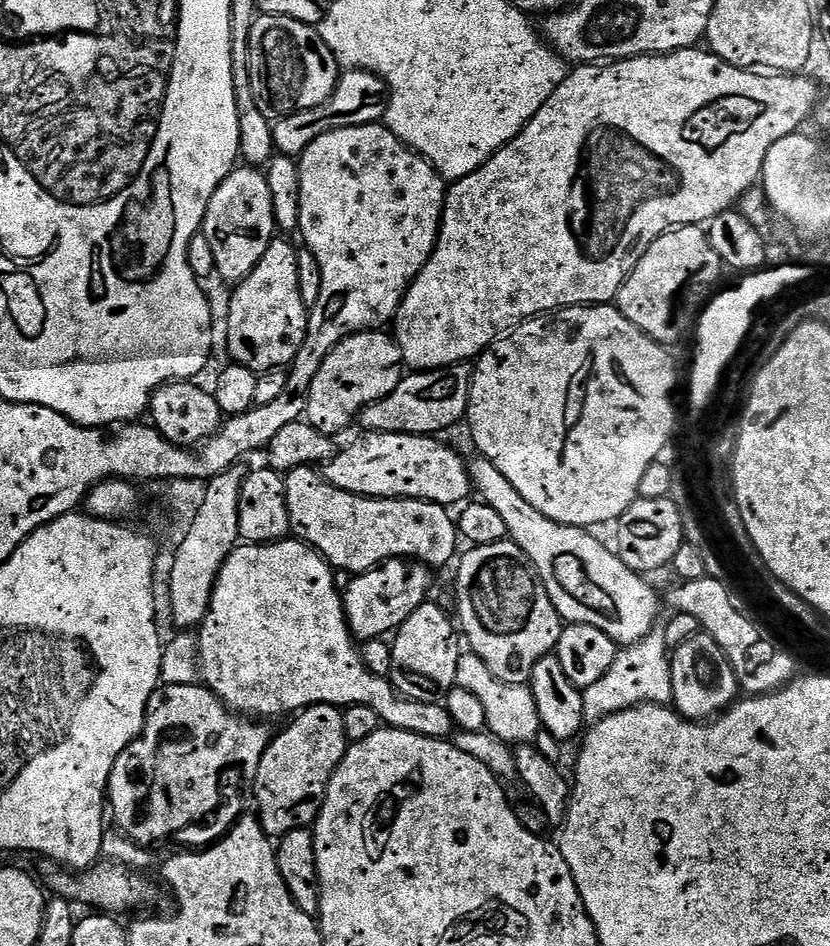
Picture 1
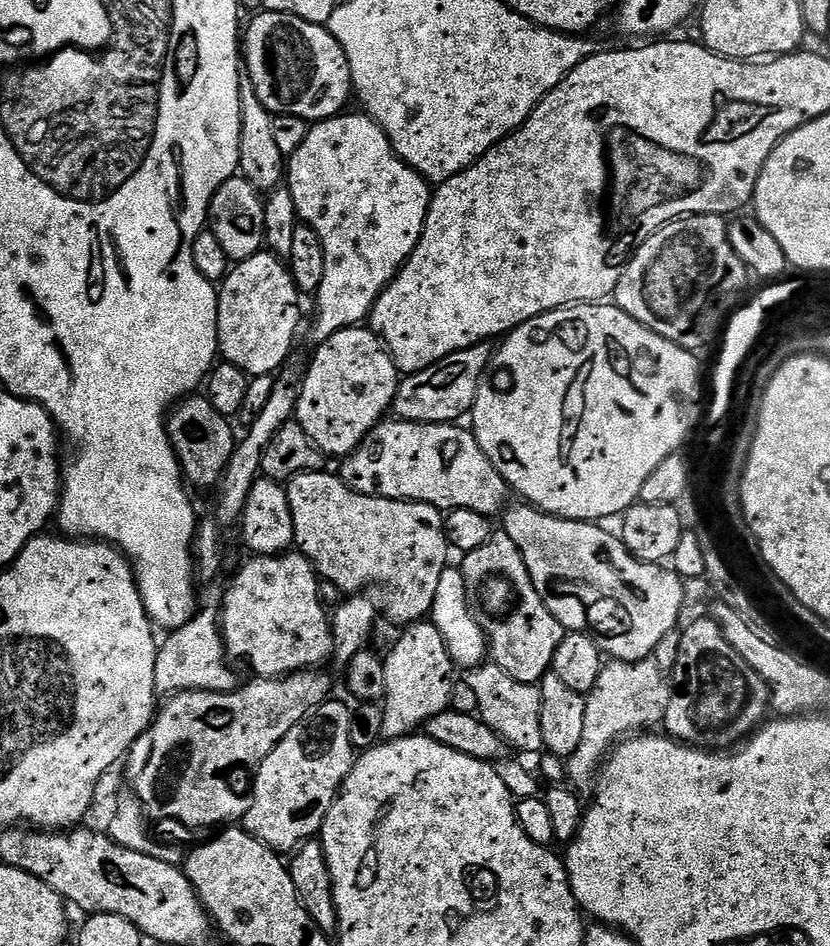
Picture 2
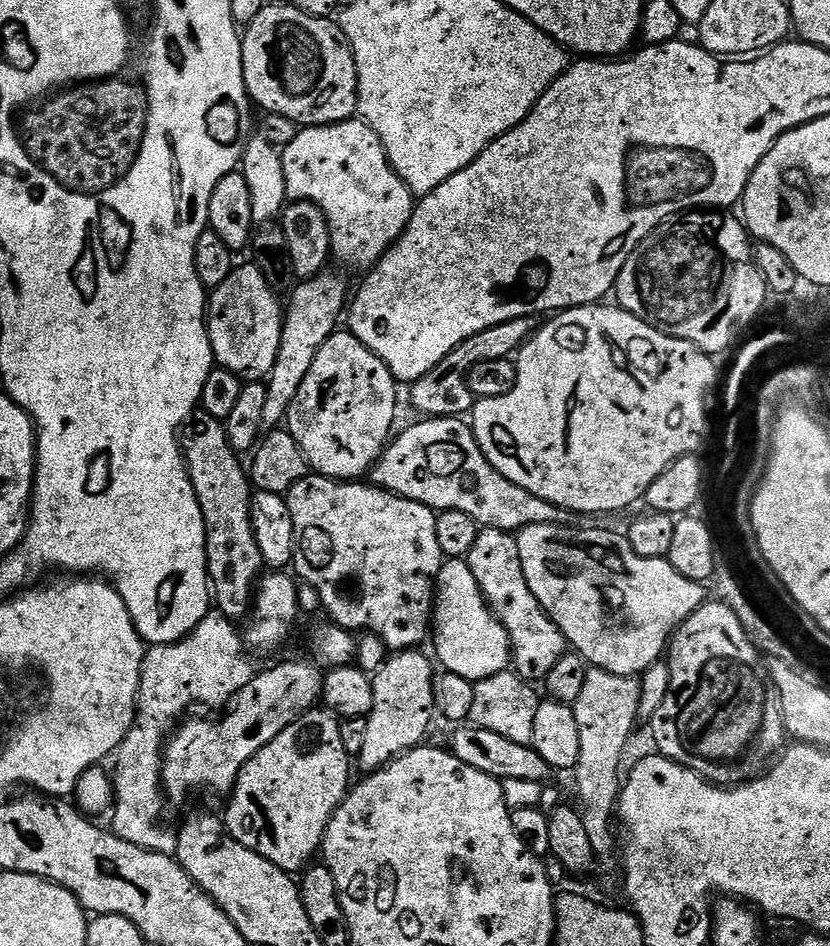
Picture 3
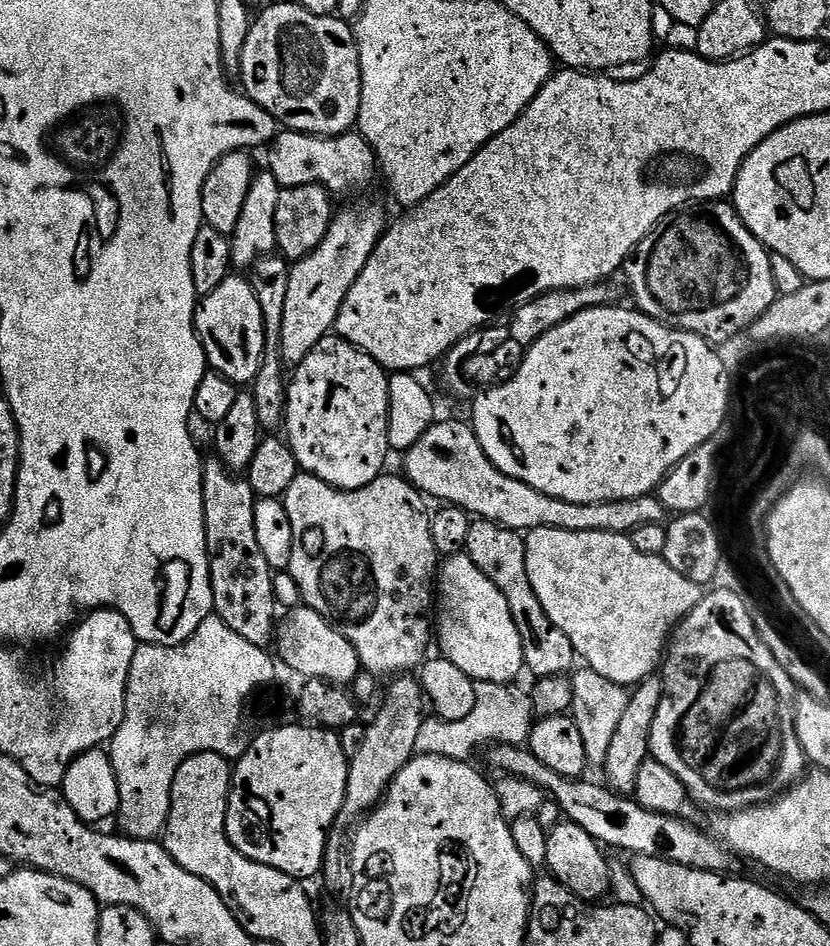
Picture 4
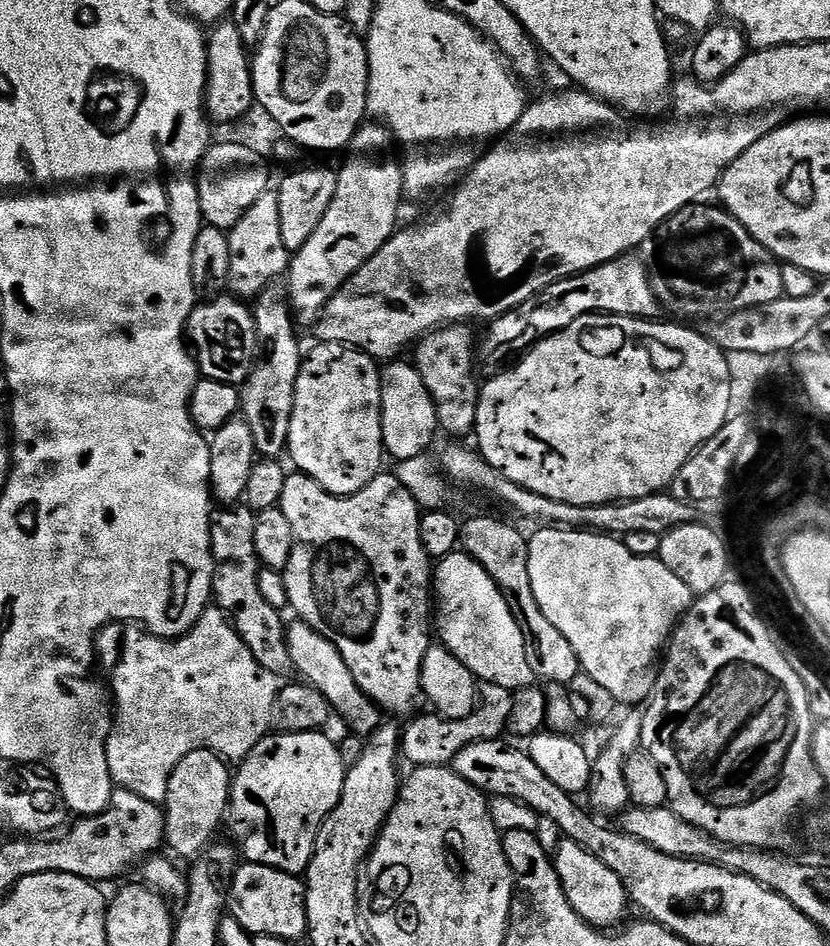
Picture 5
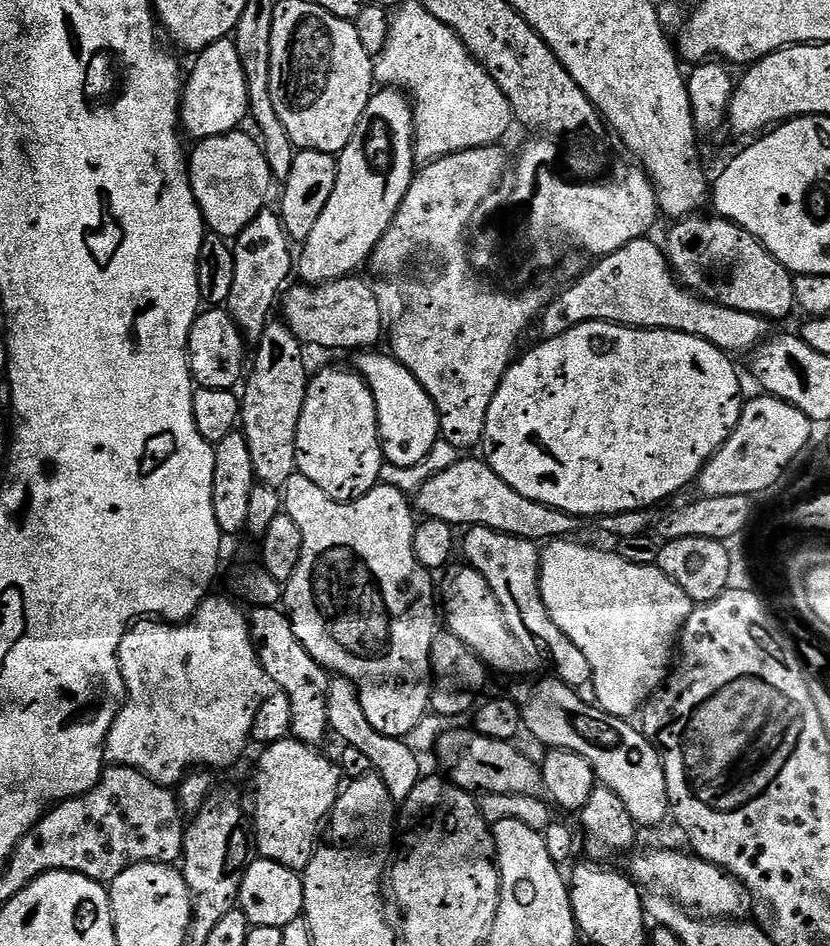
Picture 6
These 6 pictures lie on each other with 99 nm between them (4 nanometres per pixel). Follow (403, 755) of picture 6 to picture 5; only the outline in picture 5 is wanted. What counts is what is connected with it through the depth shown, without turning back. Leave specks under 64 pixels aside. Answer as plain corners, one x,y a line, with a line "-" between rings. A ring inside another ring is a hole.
294,620
287,625
287,648
295,671
299,671
312,687
319,690
333,708
333,713
340,716
348,730
355,736
367,738
382,723
382,712
369,696
354,681
349,666
338,653
333,643
314,631
310,625
301,620

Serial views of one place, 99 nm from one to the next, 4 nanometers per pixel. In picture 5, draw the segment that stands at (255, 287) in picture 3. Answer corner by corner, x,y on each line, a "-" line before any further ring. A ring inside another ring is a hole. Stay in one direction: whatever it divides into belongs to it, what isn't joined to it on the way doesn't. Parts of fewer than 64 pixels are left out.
225,294
197,303
188,319
186,336
203,379
237,386
245,384
258,359
256,320
252,317
252,308
245,301

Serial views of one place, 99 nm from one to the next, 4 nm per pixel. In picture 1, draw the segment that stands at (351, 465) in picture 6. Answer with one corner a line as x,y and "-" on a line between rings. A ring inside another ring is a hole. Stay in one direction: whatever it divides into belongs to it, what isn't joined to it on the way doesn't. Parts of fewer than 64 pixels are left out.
373,330
360,332
357,336
348,336
338,345
332,353
322,362
318,374
314,374
314,386
310,386
310,402
306,419
314,425
322,434
333,438
339,437
343,428
348,428
359,417
360,411
366,406
377,404
386,394
390,394
400,385
400,381
406,372
406,365
402,358
402,350
396,345
387,331

